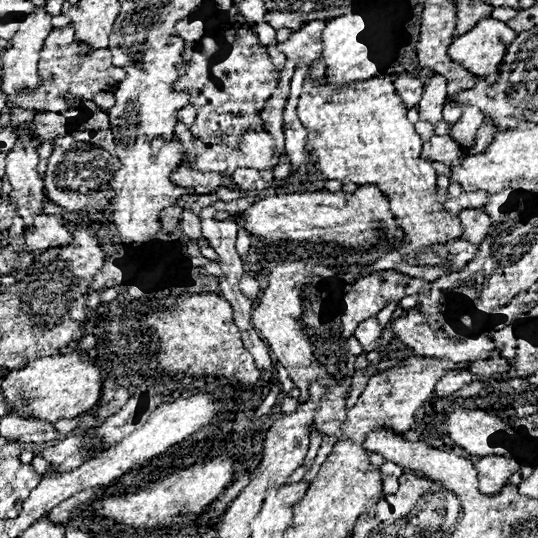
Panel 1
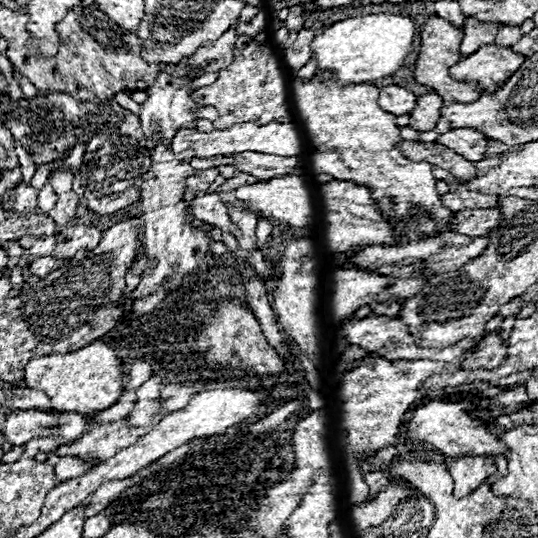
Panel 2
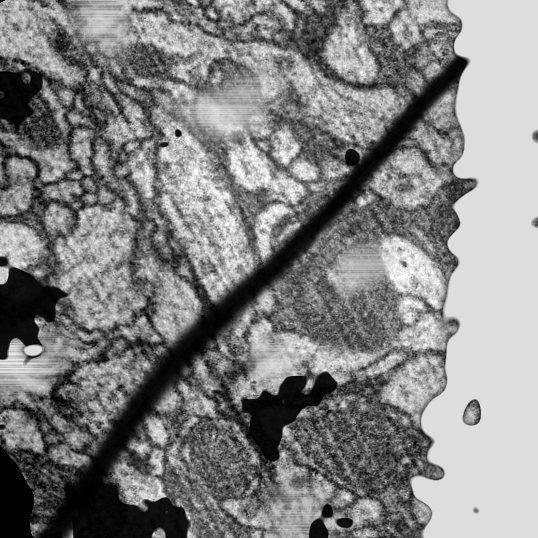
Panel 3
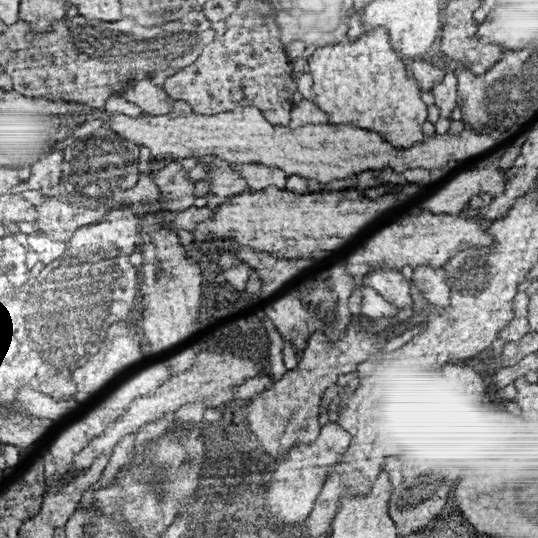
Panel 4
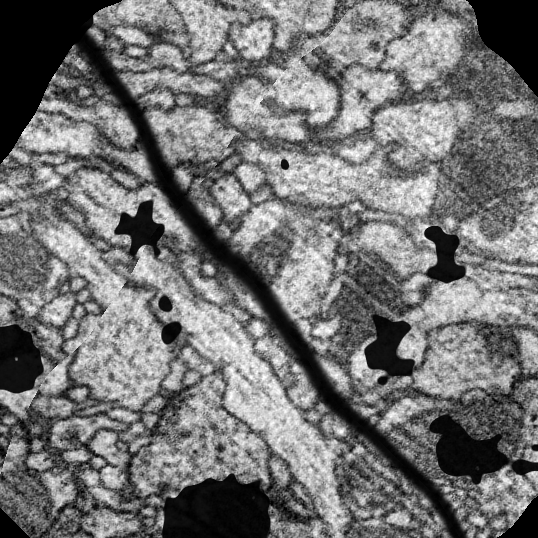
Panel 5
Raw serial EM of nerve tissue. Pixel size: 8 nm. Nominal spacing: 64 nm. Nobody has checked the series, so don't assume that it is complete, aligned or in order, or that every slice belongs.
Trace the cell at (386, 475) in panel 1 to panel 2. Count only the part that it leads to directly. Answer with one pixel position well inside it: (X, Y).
(376, 479)

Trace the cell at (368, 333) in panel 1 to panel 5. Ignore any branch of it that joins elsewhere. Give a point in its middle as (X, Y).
(253, 178)

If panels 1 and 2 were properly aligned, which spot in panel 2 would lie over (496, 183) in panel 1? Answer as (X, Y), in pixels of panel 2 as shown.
(501, 187)

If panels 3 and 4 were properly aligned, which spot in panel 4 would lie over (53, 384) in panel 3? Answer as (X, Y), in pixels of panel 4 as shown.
(272, 10)

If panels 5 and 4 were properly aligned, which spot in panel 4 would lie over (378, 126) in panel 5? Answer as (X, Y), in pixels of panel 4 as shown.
(340, 430)

